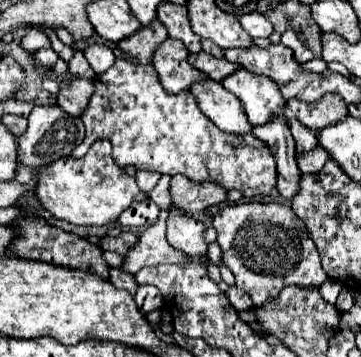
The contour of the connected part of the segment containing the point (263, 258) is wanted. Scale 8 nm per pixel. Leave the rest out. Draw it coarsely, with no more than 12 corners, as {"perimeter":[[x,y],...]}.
{"perimeter":[[285,205],[213,217],[223,261],[255,307],[327,281]]}

